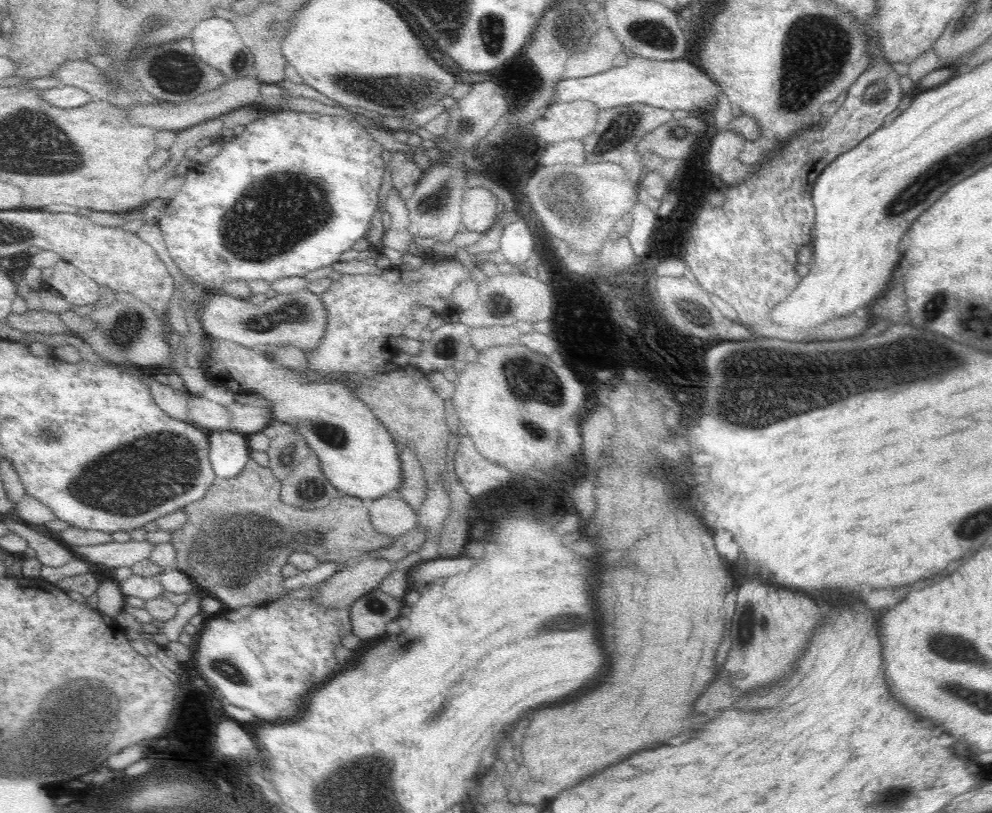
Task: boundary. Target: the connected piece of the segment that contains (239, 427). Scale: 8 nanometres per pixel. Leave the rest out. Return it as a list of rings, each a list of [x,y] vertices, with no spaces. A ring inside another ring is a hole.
[[[231,403],[226,407],[230,413],[230,431],[234,431],[245,436],[261,431],[265,426],[270,425],[272,419],[269,412],[260,411],[260,405]]]

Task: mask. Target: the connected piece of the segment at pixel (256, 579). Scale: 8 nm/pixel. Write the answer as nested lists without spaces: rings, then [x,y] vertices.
[[[250,458],[246,466],[244,466],[243,470],[235,478],[224,479],[215,477],[214,481],[212,481],[208,487],[207,495],[205,495],[203,499],[196,500],[194,504],[190,502],[190,504],[186,504],[186,506],[181,509],[184,513],[186,513],[186,515],[188,515],[187,522],[184,523],[180,529],[170,532],[171,540],[169,543],[172,547],[174,547],[174,551],[176,551],[175,567],[180,569],[183,573],[186,573],[188,577],[190,577],[190,579],[192,579],[192,581],[194,581],[198,586],[202,586],[204,590],[208,590],[212,596],[216,596],[221,605],[228,609],[236,610],[236,608],[240,608],[240,606],[258,607],[263,604],[268,604],[270,601],[280,599],[280,596],[282,596],[282,594],[286,594],[287,592],[287,590],[282,587],[282,583],[280,583],[280,568],[288,562],[288,558],[274,558],[274,560],[270,562],[268,570],[258,574],[258,542],[262,540],[262,544],[264,544],[264,546],[268,546],[268,544],[266,544],[266,540],[264,540],[264,534],[266,534],[266,532],[264,532],[264,524],[262,524],[262,518],[258,518],[258,514],[260,514],[260,516],[266,516],[266,518],[270,518],[270,520],[274,520],[274,522],[280,522],[280,516],[284,516],[284,522],[282,522],[282,524],[284,524],[284,526],[288,524],[288,522],[286,522],[286,518],[288,518],[288,505],[284,504],[280,500],[280,481],[272,475],[272,472],[268,467],[264,468],[259,466],[254,459]]]

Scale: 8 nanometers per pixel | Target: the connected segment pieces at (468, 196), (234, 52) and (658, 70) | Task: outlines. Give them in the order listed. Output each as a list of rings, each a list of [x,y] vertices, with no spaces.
[[[475,186],[466,188],[461,200],[461,223],[466,230],[484,233],[496,220],[500,203],[486,188]]]
[[[211,18],[200,20],[190,36],[194,40],[196,56],[206,62],[211,68],[220,71],[226,79],[237,79],[244,77],[254,77],[254,56],[252,52],[244,46],[242,39],[235,30],[235,25],[230,20],[224,18]]]
[[[640,56],[629,58],[624,66],[582,78],[568,78],[554,84],[554,102],[590,101],[598,110],[631,104],[645,104],[669,111],[714,110],[721,95],[716,81],[686,60],[656,61]]]

